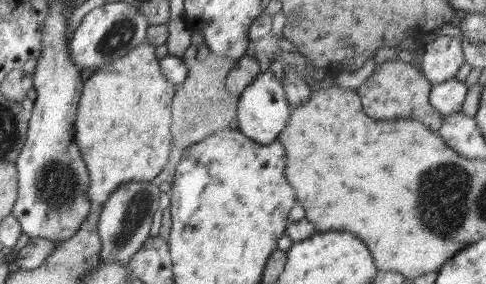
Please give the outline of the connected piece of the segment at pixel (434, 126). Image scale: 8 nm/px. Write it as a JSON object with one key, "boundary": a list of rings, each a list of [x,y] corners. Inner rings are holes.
{"boundary":[[[401,61],[385,62],[373,71],[373,75],[357,87],[357,93],[363,103],[363,111],[381,120],[412,119],[426,125],[429,131],[436,132],[446,118],[429,101],[432,84],[422,75],[416,64]]]}

